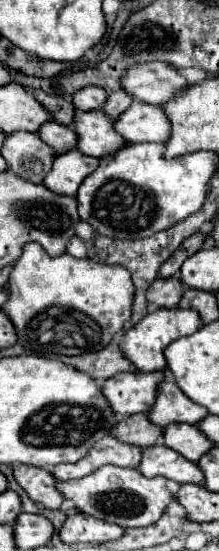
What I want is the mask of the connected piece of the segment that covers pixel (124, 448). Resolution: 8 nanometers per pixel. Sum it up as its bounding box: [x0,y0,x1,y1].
[53,437,141,481]

